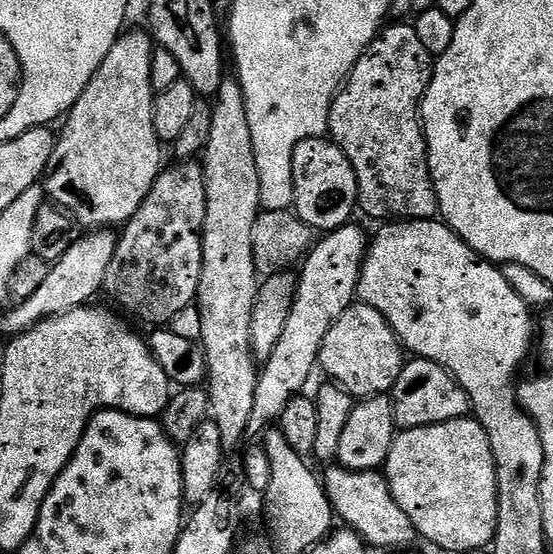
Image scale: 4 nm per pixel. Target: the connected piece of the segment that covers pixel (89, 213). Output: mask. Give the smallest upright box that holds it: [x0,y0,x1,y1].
[43,33,163,230]

